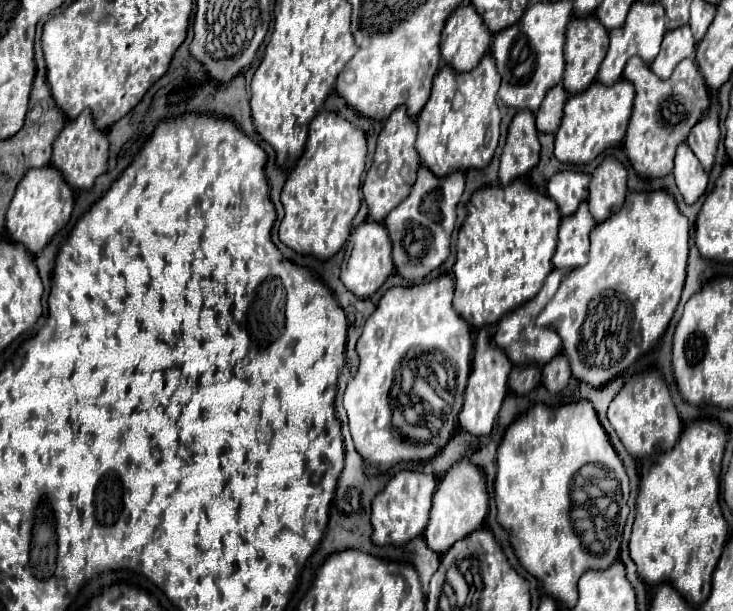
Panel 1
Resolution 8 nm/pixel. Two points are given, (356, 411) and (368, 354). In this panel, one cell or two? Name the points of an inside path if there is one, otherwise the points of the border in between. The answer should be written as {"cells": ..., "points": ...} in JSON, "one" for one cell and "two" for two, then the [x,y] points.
{"cells":"one","points":[[368,391]]}

